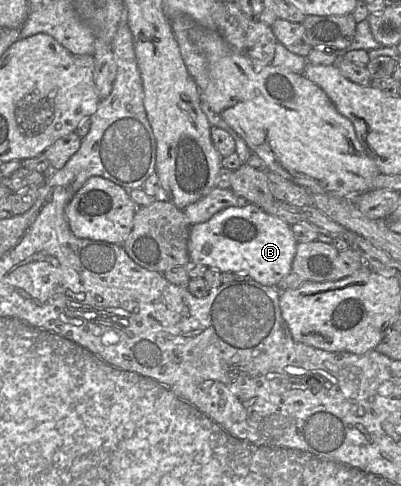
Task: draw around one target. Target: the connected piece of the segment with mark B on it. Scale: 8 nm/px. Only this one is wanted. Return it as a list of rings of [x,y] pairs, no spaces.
[[[254,204],[228,207],[206,222],[191,225],[188,250],[190,261],[220,272],[246,275],[254,281],[276,288],[289,274],[297,240],[291,225]]]

